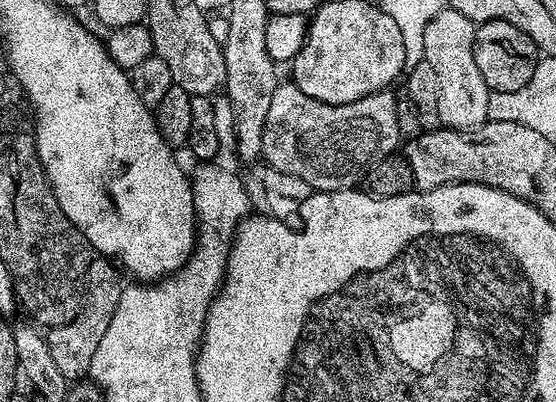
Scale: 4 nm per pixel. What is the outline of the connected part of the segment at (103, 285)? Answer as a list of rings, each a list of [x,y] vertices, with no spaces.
[[[93,258],[84,278],[80,312],[74,317],[74,321],[61,327],[53,327],[47,332],[50,354],[54,356],[54,362],[62,372],[62,377],[69,381],[80,381],[88,375],[90,361],[94,361],[94,353],[98,350],[102,336],[105,335],[106,328],[110,326],[110,320],[114,317],[114,309],[118,309],[118,297],[122,290],[119,274],[121,275],[121,272],[111,258]]]

